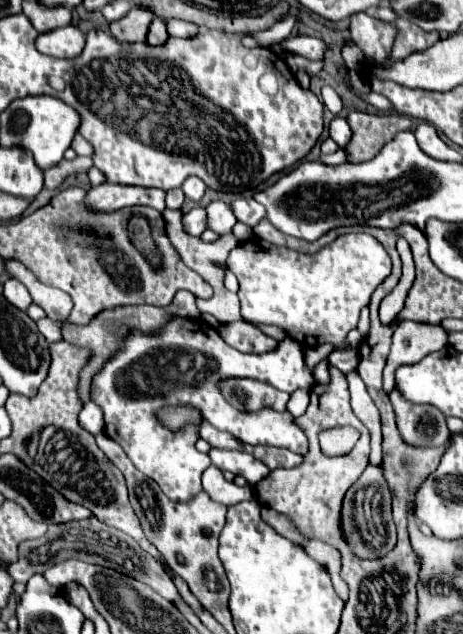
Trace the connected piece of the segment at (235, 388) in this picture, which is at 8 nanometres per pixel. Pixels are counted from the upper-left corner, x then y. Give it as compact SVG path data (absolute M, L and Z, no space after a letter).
M227 379L227 383L223 383L223 395L239 411L283 411L289 401L287 393L265 383L255 383L253 379Z

